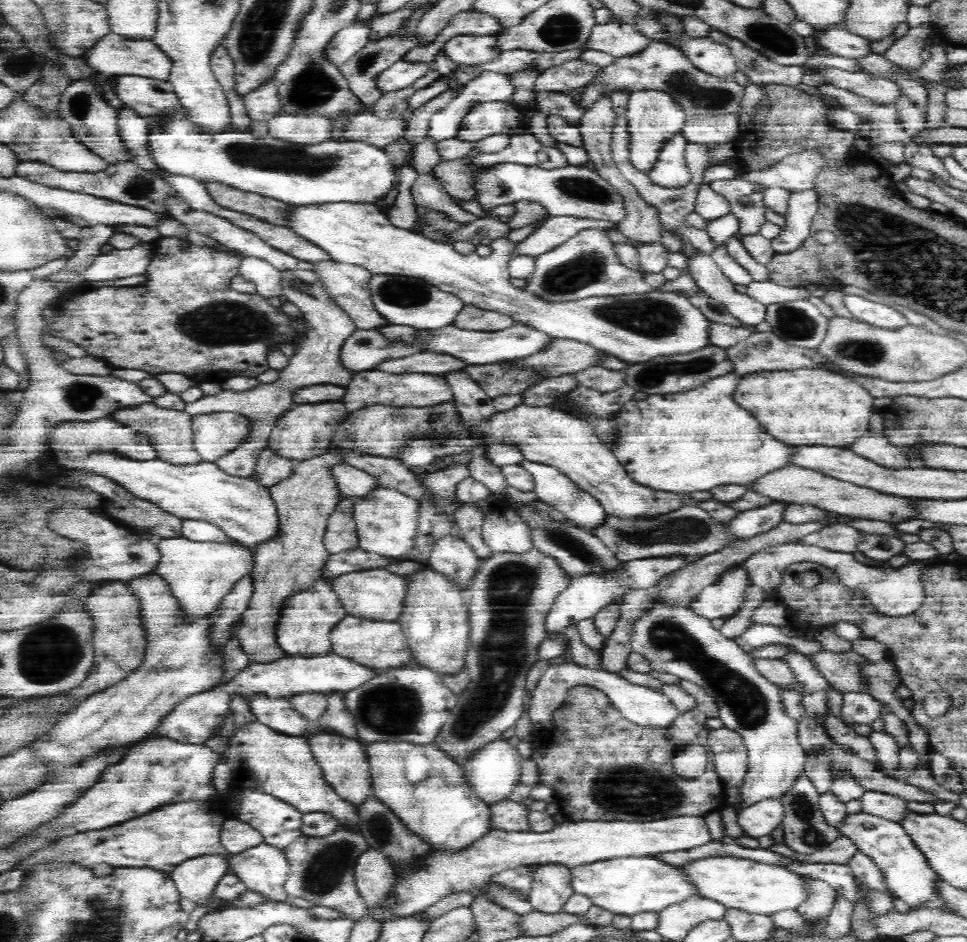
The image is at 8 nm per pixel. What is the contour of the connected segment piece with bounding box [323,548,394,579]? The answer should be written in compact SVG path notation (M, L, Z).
M357 548L330 556L323 568L323 576L324 579L334 579L337 576L351 572L386 569L392 563L394 563L392 558Z

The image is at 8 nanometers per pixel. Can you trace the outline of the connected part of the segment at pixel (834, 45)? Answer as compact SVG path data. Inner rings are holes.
M844 26L832 27L828 31L817 31L816 42L829 48L833 54L862 60L873 53L872 41L848 32Z

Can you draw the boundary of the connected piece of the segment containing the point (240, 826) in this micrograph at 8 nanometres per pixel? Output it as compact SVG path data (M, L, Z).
M228 815L227 822L222 828L222 844L232 855L247 851L252 847L258 847L267 843L266 840L267 838L260 830L250 824L244 824L236 818L232 820L230 815Z

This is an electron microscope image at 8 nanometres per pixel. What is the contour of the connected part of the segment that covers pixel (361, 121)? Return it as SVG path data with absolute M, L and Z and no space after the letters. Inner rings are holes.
M368 110L355 113L344 129L344 141L360 141L380 149L390 146L405 130L400 119L382 120Z

